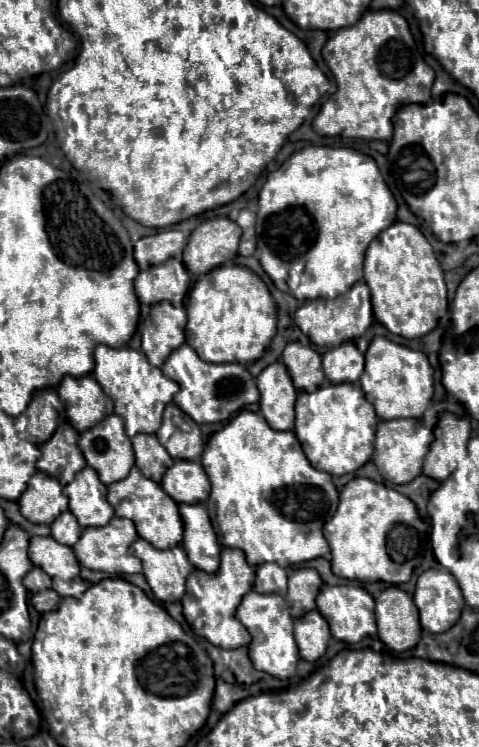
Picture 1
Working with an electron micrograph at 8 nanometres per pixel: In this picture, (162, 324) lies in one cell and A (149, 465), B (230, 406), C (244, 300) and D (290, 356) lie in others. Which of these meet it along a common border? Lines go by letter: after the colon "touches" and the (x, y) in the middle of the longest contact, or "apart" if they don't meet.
A: apart
B: touches (171, 353)
C: touches (186, 323)
D: apart

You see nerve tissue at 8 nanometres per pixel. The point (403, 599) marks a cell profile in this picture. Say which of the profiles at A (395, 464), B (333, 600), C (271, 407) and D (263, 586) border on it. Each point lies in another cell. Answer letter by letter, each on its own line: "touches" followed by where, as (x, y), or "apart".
A: apart
B: touches (375, 616)
C: apart
D: apart

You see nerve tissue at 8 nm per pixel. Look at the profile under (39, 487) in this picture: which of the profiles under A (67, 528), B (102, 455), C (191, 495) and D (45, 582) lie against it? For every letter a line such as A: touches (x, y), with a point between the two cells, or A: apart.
A: touches (57, 515)
B: apart
C: apart
D: apart

